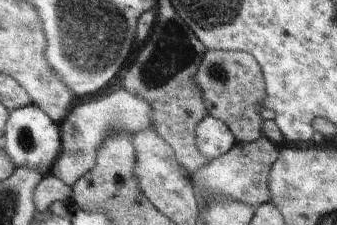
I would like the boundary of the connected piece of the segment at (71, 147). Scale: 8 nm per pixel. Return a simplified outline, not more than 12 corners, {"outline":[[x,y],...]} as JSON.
{"outline":[[120,89],[59,123],[51,176],[73,186],[113,135],[147,127],[151,107]]}

